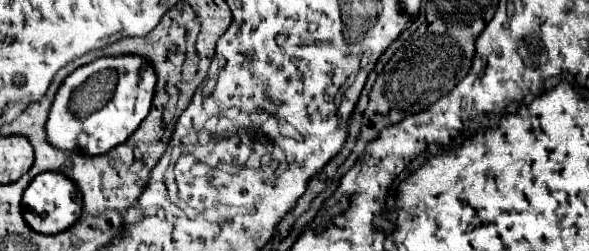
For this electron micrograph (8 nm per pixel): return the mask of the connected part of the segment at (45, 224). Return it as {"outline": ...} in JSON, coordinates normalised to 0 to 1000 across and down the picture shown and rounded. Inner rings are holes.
{"outline":[[[98,685],[65,693],[41,757],[37,861],[44,892],[65,932],[98,932],[105,916],[115,916],[136,869],[136,845],[139,845],[139,781],[126,741],[126,725],[115,717],[109,693]]]}

